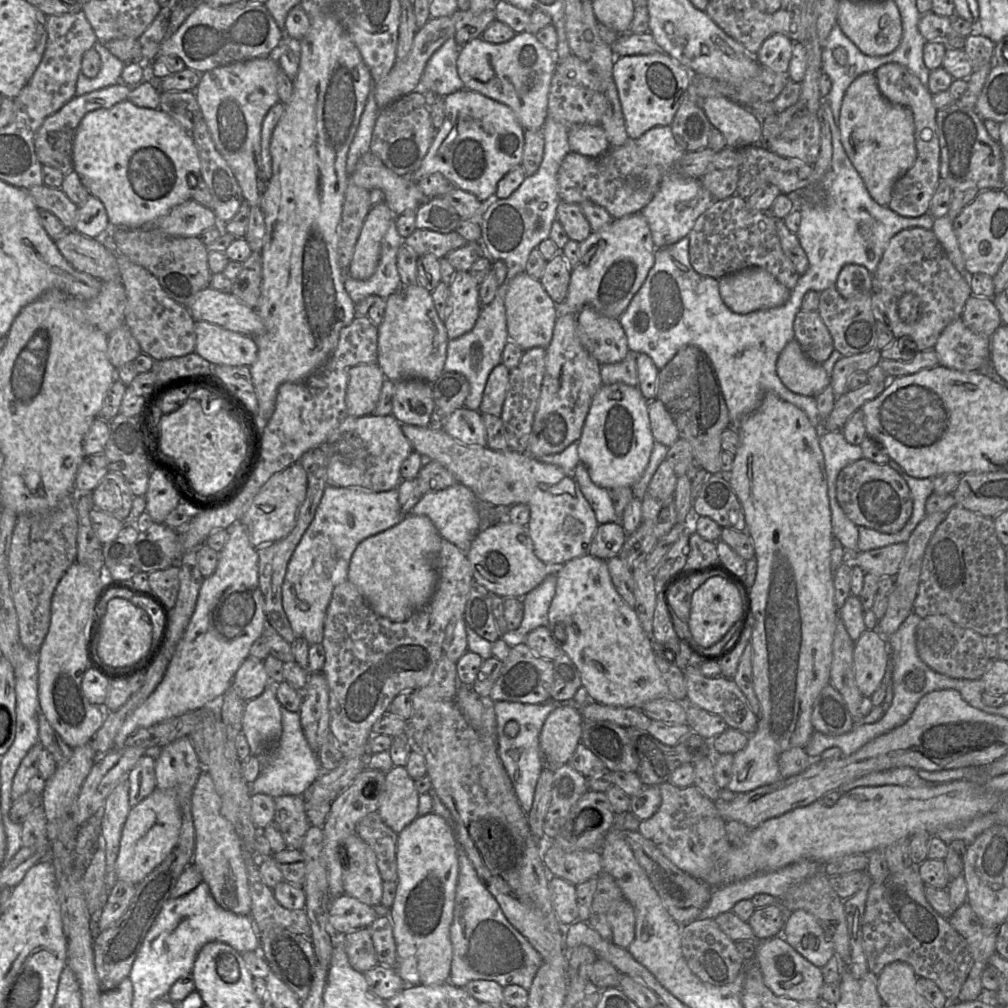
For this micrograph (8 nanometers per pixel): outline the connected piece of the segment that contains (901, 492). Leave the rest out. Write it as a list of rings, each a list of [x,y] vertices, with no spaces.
[[[864,458],[846,466],[839,473],[837,500],[854,524],[885,534],[900,531],[913,511],[913,497],[903,477],[888,464],[877,464]]]

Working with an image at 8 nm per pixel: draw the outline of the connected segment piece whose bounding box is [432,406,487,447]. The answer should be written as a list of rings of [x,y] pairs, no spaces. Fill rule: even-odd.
[[[463,406],[455,410],[451,415],[443,420],[434,419],[433,411],[432,423],[441,426],[447,434],[465,445],[479,445],[487,447],[487,432],[479,410],[474,411]]]

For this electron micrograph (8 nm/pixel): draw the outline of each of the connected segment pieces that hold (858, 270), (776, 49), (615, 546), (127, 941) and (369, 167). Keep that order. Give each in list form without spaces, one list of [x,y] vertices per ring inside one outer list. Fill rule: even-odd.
[[[847,264],[838,275],[836,288],[844,298],[872,294],[873,274],[861,265]]]
[[[773,34],[761,45],[755,58],[761,66],[780,74],[788,74],[794,42],[783,34]]]
[[[621,522],[598,525],[588,553],[603,560],[611,559],[619,555],[627,537]]]
[[[175,846],[162,863],[136,885],[135,894],[121,918],[108,929],[97,932],[93,943],[94,966],[102,993],[116,989],[124,979],[129,977],[145,936],[163,905],[170,898],[178,878],[192,863],[193,857],[194,855],[187,855],[185,850]]]
[[[370,151],[361,156],[350,179],[368,191],[375,188],[382,190],[384,202],[398,216],[415,213],[421,205],[432,199],[422,192],[418,182],[396,174]]]

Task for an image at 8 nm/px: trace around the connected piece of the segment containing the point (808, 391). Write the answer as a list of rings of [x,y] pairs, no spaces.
[[[796,339],[790,341],[779,355],[777,375],[793,393],[817,397],[831,384],[822,365],[812,362],[802,351]]]

